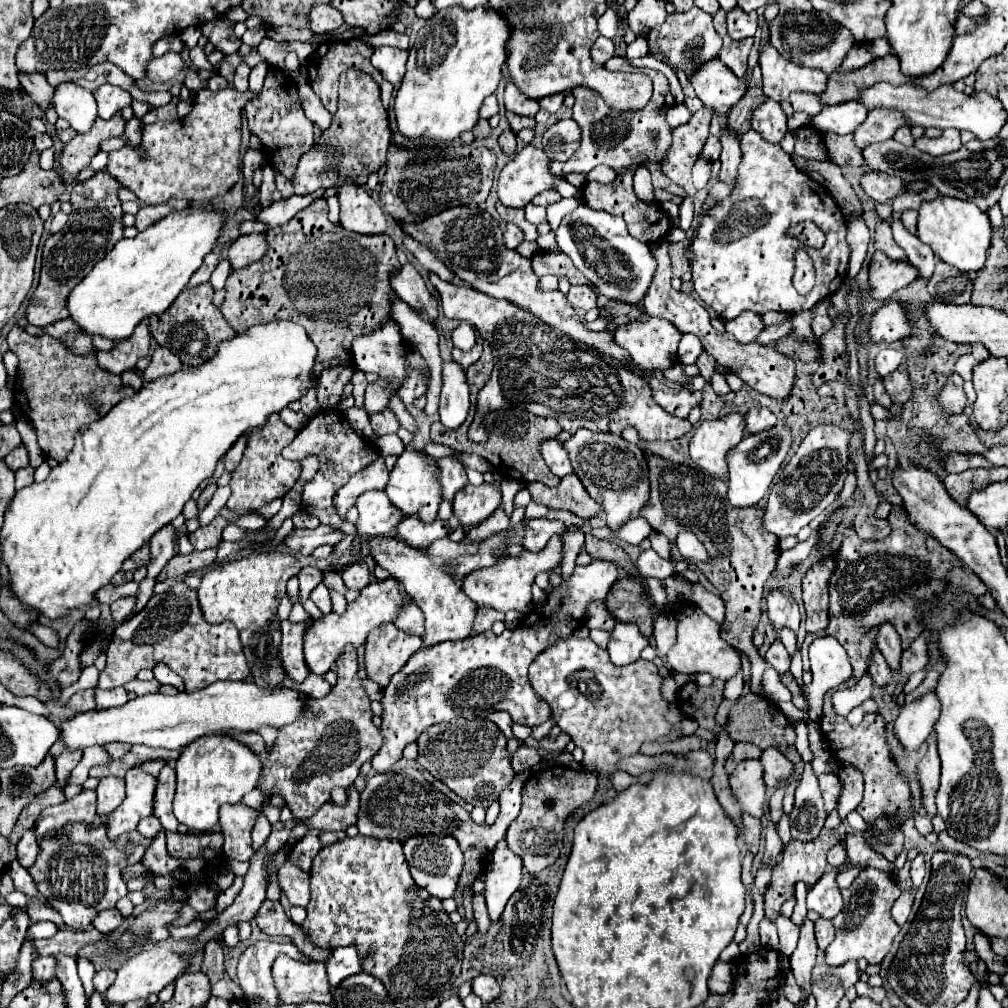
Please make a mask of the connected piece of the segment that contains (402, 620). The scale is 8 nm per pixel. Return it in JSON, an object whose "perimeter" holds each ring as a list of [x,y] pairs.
{"perimeter":[[[408,602],[402,606],[402,612],[398,614],[398,618],[394,620],[394,624],[414,636],[422,636],[422,628],[424,628],[424,620],[422,620],[422,612],[414,602]]]}

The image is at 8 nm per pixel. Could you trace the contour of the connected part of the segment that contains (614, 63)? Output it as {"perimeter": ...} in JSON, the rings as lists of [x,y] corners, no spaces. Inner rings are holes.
{"perimeter":[[[622,56],[610,58],[604,66],[606,66],[608,70],[622,70],[622,72],[636,72],[636,70],[640,70],[640,68],[636,68],[636,66],[630,66],[630,64],[626,62],[626,58],[622,58]]]}

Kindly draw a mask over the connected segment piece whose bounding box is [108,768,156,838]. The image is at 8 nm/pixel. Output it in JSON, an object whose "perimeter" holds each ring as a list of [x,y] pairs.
{"perimeter":[[[142,768],[128,770],[126,798],[108,816],[108,836],[110,838],[118,838],[122,832],[136,830],[136,826],[142,818],[152,816],[154,790],[156,790],[156,776],[144,772]]]}

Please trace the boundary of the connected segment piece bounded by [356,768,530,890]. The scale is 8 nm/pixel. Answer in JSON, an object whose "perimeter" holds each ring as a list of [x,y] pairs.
{"perimeter":[[[404,768],[398,772],[390,770],[384,774],[376,774],[366,780],[366,786],[360,792],[360,810],[358,810],[356,826],[358,826],[360,834],[364,834],[364,836],[392,838],[392,840],[400,840],[400,842],[404,842],[410,836],[424,836],[424,834],[432,834],[432,832],[442,832],[442,834],[454,836],[464,852],[464,862],[466,862],[466,868],[462,870],[460,882],[458,882],[458,888],[462,890],[464,886],[472,886],[472,882],[476,878],[480,878],[480,872],[484,866],[482,858],[488,852],[492,852],[492,848],[498,844],[498,840],[504,838],[508,824],[520,814],[521,790],[528,776],[530,776],[530,772],[516,774],[511,784],[501,792],[498,798],[500,804],[498,820],[492,826],[488,826],[488,824],[476,824],[464,806],[460,806],[448,798],[450,790],[440,780],[430,776],[426,770]]]}

